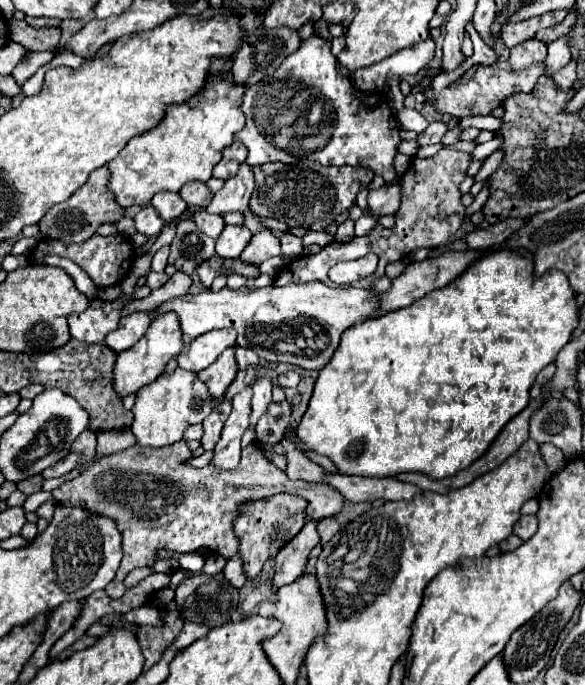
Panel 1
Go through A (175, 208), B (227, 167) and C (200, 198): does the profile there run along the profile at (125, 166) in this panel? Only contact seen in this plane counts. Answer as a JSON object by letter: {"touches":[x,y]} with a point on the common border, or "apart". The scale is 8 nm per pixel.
{"A":{"touches":[163,190]},"B":{"touches":[215,165]},"C":{"touches":[191,181]}}

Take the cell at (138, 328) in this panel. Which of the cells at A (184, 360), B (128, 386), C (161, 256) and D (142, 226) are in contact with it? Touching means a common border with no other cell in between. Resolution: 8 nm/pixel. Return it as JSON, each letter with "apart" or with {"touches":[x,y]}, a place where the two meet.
{"A":"apart","B":{"touches":[137,340]},"C":"apart","D":"apart"}

